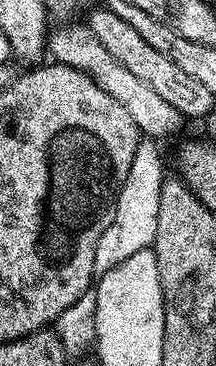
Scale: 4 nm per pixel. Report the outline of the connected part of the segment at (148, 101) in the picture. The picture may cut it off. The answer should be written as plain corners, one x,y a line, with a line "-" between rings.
64,24
56,33
54,30
48,36
46,52
52,62
81,71
89,79
93,79
97,87
101,87
101,91
113,95
113,99
117,99
117,103
121,103
121,107
129,111
133,123
144,138
167,137
185,124
183,114
177,111
177,107
173,107
173,103
165,103
165,99
161,99
161,95
157,95
157,91
153,91
149,83
144,83
142,79
137,79
137,75
133,75
133,71
121,67
121,63
117,63
117,59
113,59
113,55
109,55
105,47
101,47
97,35
93,35
93,31
88,29
86,24
75,24

